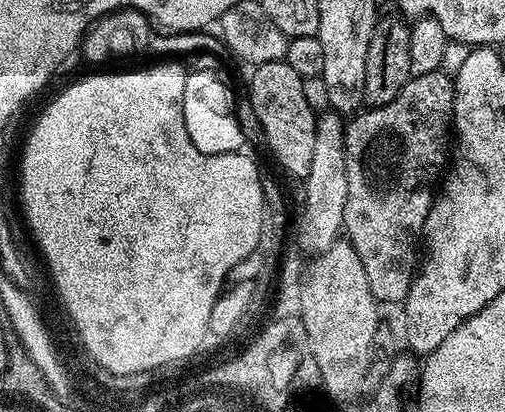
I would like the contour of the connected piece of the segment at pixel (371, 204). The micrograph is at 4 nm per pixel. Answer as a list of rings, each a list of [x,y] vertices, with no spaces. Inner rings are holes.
[[[441,69],[413,75],[391,104],[362,109],[348,119],[345,127],[347,208],[343,234],[359,254],[378,303],[404,303],[411,288],[413,275],[419,266],[419,243],[425,233],[425,218],[433,206],[435,191],[446,173],[447,159],[451,154],[452,121],[453,78]]]

